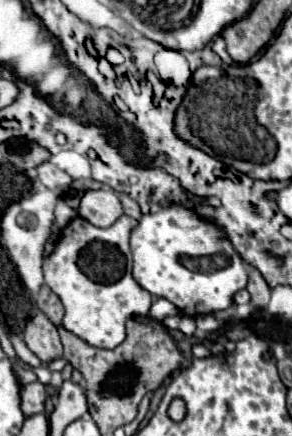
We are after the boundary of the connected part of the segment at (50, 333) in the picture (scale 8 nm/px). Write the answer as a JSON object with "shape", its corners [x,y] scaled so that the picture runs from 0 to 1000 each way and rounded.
{"shape":[[[120,720],[92,743],[86,743],[86,789],[92,798],[147,830],[175,830],[188,821],[216,817],[216,794],[202,780],[195,748],[147,720]]]}

